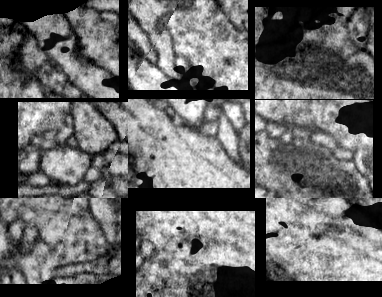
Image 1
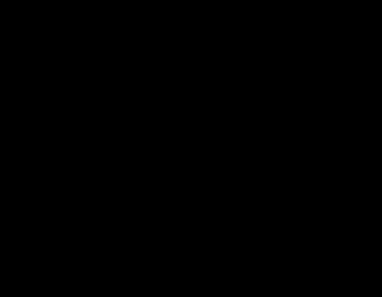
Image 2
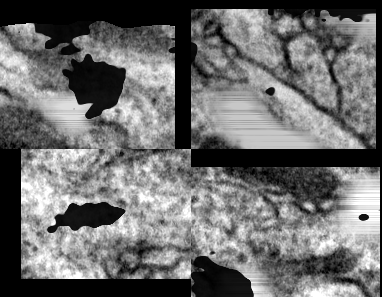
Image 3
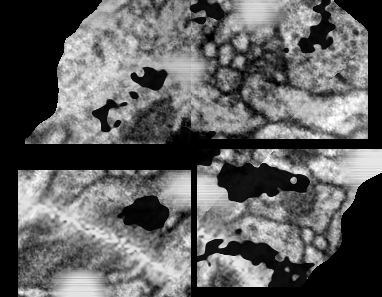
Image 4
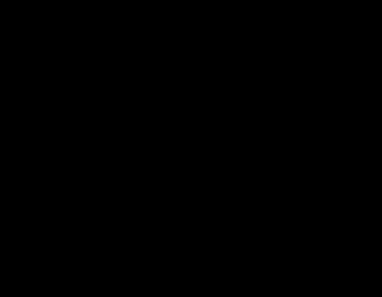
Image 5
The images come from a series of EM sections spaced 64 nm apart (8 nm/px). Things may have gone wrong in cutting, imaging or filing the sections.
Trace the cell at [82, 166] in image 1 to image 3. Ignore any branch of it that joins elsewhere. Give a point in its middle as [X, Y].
[188, 267]

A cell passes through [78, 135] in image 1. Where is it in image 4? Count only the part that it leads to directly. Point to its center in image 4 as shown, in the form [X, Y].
[274, 103]

